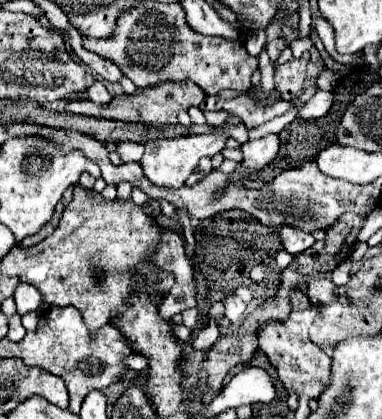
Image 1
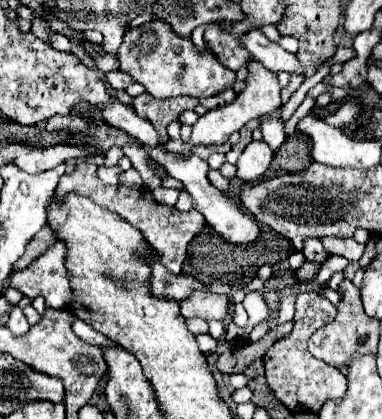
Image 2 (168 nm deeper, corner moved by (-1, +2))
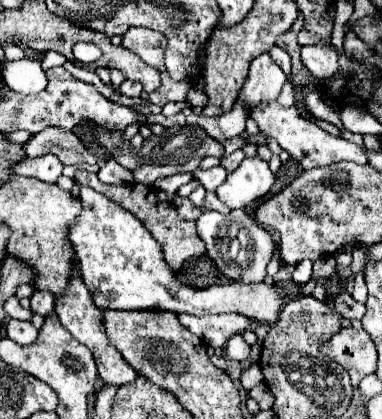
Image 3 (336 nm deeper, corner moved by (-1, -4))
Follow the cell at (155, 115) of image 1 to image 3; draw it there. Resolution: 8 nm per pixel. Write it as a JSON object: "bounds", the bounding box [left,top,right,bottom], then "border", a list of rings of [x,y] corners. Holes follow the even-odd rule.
{"bounds":[24,128,98,164],"border":[[[44,128],[44,132],[34,134],[24,150],[28,156],[38,158],[44,154],[54,154],[62,164],[96,164],[98,158],[80,142],[74,132],[64,132],[62,128]]]}

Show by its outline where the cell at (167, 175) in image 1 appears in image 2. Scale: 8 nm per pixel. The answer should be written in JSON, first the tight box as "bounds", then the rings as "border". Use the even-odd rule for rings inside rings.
{"bounds":[166,60,282,154],"border":[[[252,60],[248,64],[248,76],[246,76],[246,86],[236,94],[236,100],[222,106],[222,108],[214,108],[214,110],[208,110],[204,116],[198,118],[198,122],[194,124],[194,130],[192,130],[192,138],[190,142],[180,142],[180,140],[168,140],[166,142],[166,150],[174,152],[174,154],[192,154],[192,148],[198,146],[198,144],[224,144],[228,142],[230,134],[240,130],[246,122],[254,120],[254,118],[266,118],[274,112],[278,112],[278,108],[282,106],[280,102],[280,84],[278,84],[278,78],[276,78],[276,72],[264,68],[262,62],[258,60]]]}

